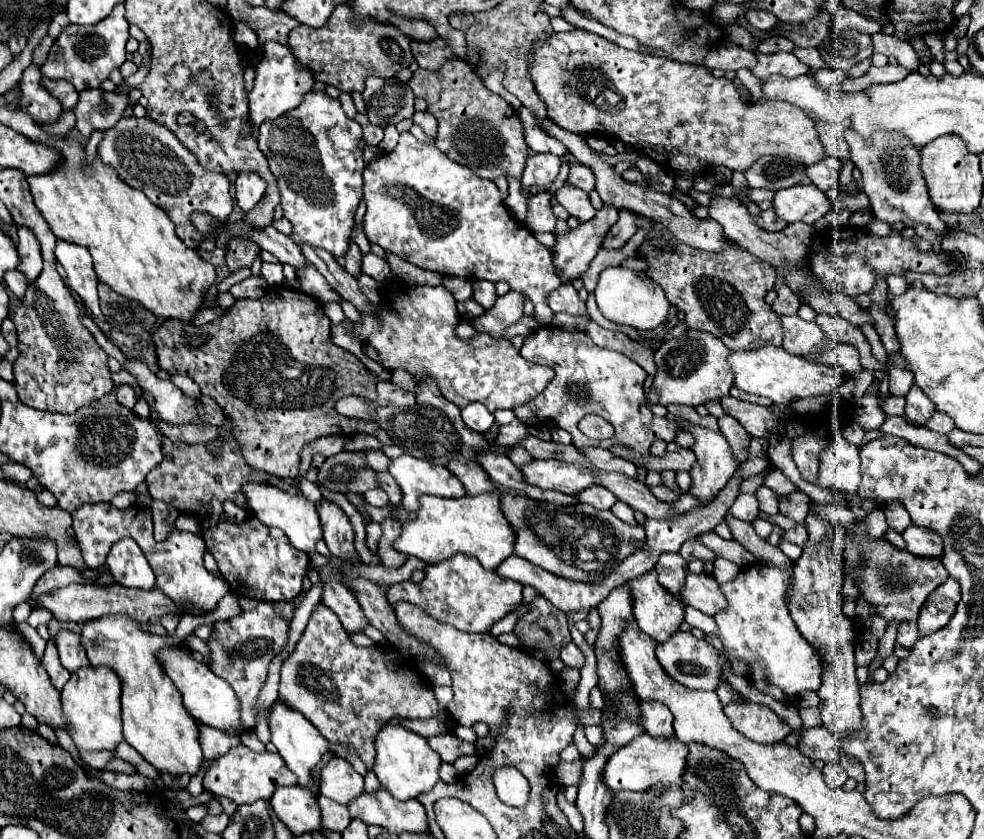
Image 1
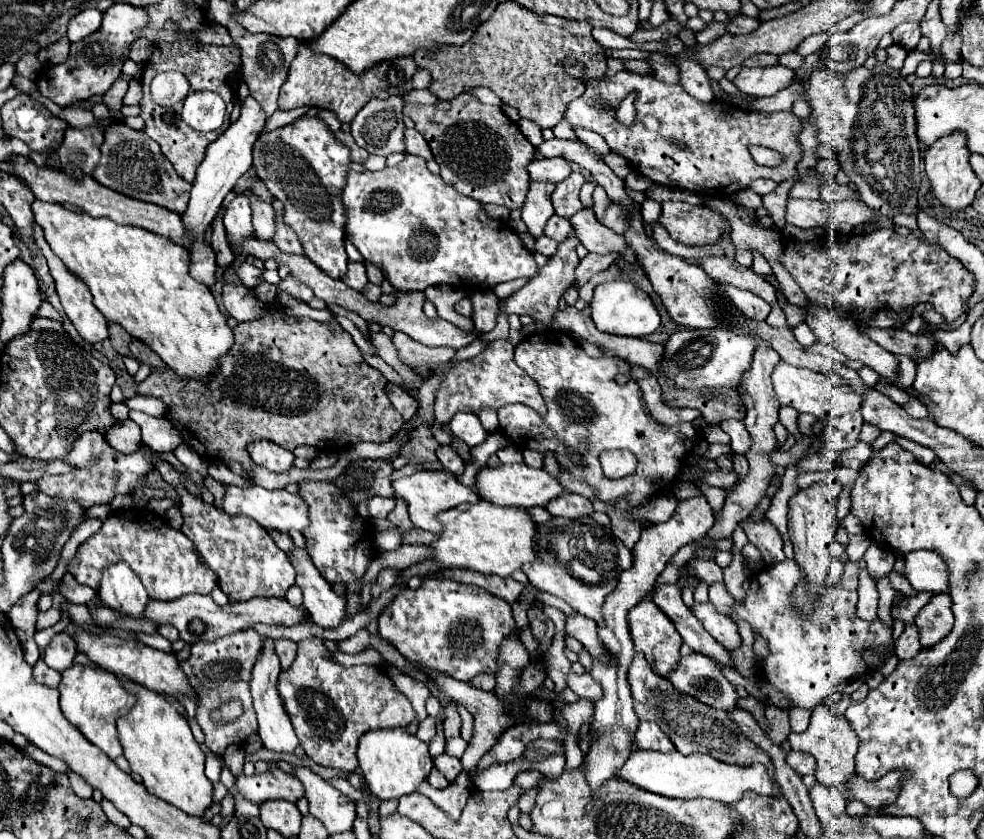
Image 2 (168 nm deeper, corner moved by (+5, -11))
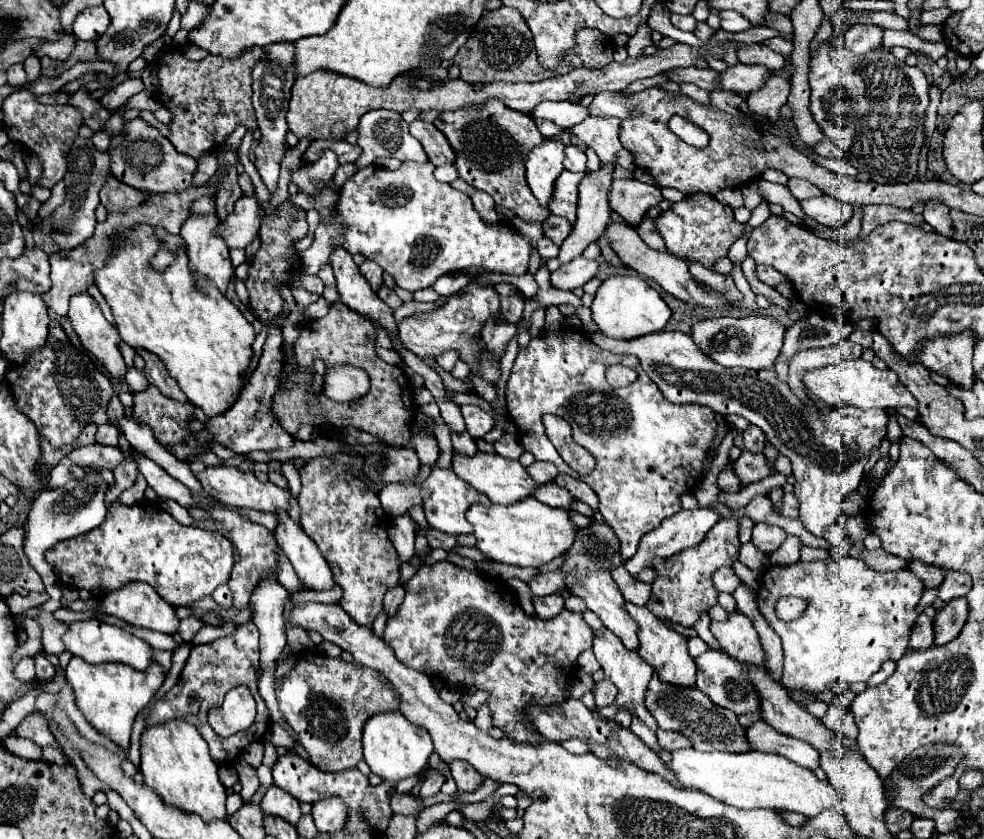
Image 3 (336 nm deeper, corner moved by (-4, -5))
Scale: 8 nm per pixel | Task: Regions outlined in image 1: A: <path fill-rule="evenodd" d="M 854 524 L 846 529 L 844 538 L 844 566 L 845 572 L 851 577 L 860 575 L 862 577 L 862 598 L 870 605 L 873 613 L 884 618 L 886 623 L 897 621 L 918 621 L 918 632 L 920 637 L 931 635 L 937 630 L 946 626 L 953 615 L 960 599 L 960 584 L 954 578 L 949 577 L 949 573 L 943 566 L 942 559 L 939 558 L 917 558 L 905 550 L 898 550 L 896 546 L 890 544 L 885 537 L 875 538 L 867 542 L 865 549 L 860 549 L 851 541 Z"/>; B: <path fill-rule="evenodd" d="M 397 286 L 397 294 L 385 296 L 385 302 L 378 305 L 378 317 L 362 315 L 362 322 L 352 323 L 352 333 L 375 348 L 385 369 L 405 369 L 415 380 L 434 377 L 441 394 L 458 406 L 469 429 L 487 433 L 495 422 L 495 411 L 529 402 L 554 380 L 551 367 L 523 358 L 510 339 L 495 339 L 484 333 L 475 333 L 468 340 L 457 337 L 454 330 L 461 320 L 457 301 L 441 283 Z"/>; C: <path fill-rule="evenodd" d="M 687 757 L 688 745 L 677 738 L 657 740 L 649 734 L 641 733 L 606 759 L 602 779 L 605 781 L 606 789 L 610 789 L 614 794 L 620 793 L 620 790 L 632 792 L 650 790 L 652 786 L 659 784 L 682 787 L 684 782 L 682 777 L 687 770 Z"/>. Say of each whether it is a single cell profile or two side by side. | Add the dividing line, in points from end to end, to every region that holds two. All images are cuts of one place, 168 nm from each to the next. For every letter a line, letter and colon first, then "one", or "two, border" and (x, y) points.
A: two, border (949, 578), (947, 577), (924, 600), (917, 616), (918, 620)
B: two, border (460, 409), (471, 401), (480, 401), (492, 413)
C: one

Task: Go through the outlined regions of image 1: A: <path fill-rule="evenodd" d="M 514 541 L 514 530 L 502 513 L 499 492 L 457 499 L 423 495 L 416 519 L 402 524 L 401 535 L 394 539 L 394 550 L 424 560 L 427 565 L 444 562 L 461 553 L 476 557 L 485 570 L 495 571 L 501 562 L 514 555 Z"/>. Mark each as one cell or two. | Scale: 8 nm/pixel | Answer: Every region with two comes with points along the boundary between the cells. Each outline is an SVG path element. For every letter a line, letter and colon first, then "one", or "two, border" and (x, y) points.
A: one

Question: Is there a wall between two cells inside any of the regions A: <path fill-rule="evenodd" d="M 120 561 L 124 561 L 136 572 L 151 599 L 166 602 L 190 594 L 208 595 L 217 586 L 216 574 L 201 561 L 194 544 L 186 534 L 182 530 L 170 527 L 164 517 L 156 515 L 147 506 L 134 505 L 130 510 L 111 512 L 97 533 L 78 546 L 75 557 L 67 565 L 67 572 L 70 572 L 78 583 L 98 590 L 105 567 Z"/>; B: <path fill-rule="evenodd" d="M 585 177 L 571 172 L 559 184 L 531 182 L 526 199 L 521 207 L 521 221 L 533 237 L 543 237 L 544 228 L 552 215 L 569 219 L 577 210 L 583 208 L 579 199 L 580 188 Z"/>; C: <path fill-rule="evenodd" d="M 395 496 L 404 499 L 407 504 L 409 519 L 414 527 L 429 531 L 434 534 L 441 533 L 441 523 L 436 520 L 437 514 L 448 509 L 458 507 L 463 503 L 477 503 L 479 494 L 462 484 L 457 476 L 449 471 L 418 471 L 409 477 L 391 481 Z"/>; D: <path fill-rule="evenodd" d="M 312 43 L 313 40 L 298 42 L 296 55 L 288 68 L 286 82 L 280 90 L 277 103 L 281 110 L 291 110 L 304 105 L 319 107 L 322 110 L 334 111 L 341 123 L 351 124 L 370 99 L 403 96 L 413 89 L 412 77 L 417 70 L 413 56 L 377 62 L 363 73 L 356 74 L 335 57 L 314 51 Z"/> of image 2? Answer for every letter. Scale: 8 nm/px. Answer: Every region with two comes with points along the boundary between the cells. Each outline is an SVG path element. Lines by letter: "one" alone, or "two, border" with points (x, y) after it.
A: one
B: two, border (555, 184), (550, 196), (555, 213)
C: one
D: one

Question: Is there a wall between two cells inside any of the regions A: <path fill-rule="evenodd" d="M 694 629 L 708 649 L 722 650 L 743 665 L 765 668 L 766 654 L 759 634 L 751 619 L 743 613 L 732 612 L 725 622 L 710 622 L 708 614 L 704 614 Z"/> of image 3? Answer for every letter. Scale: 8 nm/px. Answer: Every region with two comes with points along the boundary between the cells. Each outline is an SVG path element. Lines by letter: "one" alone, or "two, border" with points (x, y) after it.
A: two, border (710, 622), (710, 632), (720, 649)

